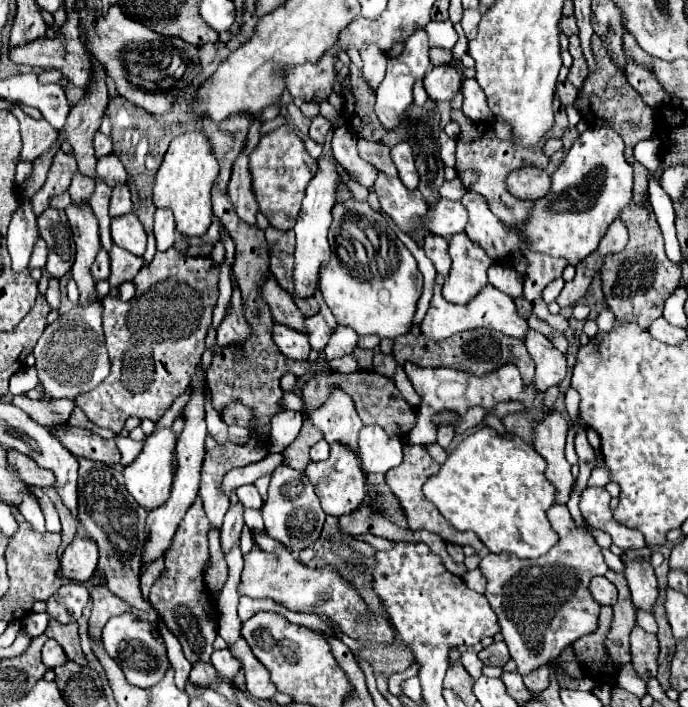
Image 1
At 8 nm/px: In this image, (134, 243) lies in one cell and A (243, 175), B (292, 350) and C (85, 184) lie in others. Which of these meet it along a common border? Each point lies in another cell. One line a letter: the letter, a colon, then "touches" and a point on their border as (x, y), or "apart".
A: apart
B: apart
C: apart

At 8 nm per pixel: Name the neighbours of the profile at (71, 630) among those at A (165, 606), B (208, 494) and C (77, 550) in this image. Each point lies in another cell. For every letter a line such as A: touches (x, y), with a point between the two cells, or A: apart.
A: apart
B: apart
C: apart

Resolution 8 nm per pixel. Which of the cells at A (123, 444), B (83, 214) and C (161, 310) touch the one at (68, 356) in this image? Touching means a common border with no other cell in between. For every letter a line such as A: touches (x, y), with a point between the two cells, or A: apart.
A: apart
B: touches (87, 300)
C: touches (107, 354)

